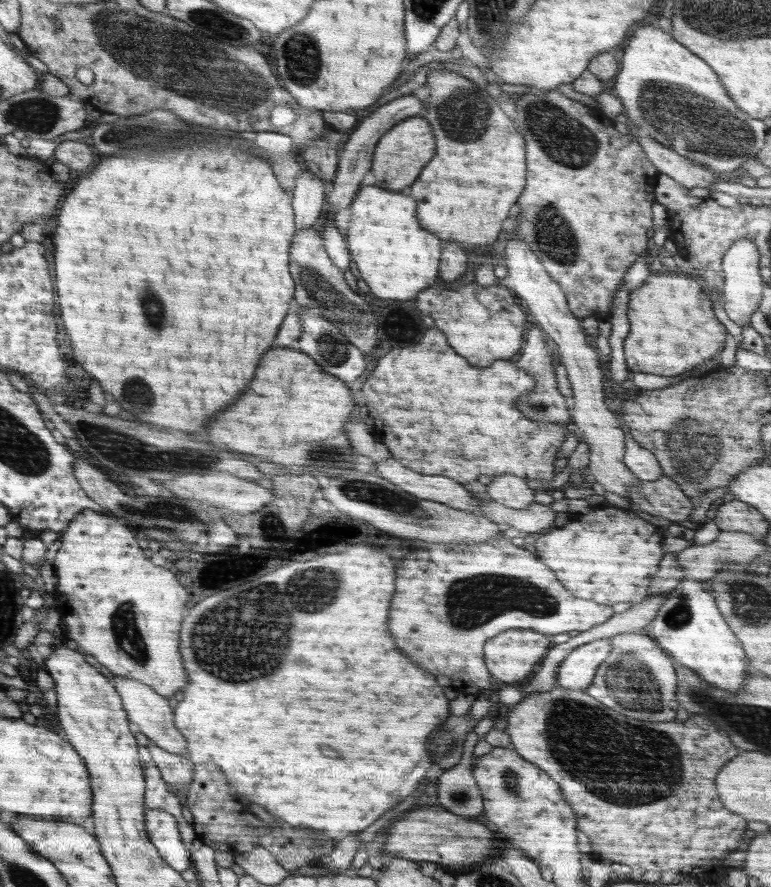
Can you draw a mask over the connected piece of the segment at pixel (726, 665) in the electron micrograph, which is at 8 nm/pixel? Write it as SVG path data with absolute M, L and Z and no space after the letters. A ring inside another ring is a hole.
M683 578L676 588L667 593L667 599L654 622L648 626L650 632L647 633L671 656L673 662L694 670L702 680L720 690L736 692L744 686L748 664L742 644L724 620L712 593L704 589L702 581Z

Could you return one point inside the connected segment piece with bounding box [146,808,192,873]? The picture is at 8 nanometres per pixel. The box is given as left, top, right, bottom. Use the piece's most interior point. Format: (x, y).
(163, 830)

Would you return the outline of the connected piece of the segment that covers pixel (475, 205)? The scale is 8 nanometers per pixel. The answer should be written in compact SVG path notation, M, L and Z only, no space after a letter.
M446 70L434 71L427 76L427 79L426 86L420 91L422 96L426 96L426 98L423 98L425 104L423 104L423 109L420 111L420 114L418 114L418 117L426 118L426 120L430 122L430 126L432 126L432 130L434 130L434 136L436 136L436 148L438 148L438 150L436 150L436 156L432 158L432 162L428 162L428 164L424 166L424 170L422 170L420 176L418 176L418 180L408 188L408 190L410 190L408 194L414 196L414 198L416 198L416 204L418 204L418 220L420 220L420 224L422 224L424 228L428 228L430 232L438 234L440 240L444 240L444 238L446 238L444 242L456 240L456 242L460 242L460 246L464 249L492 245L493 242L497 240L498 234L502 232L502 220L506 220L506 218L510 216L510 208L516 204L518 196L520 196L522 190L524 190L524 182L526 182L524 140L522 140L522 136L516 132L516 128L514 128L514 124L512 124L510 118L504 114L504 111L500 110L500 106L496 104L496 98L492 97L492 95L488 96L486 88L474 85L474 83L470 82L470 80L462 74L458 75L454 72L447 72Z

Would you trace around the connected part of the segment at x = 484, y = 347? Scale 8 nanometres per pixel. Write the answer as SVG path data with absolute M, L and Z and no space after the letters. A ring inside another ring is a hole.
M473 280L471 284L452 290L442 286L430 286L418 294L418 310L432 316L436 328L448 336L448 344L472 366L490 366L494 360L510 359L523 348L526 330L526 309L514 301L514 294L501 282L482 287ZM448 312L448 316L444 316Z

